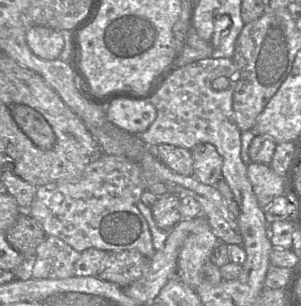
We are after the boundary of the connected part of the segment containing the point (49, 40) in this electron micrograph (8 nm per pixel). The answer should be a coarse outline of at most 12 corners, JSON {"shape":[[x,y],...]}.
{"shape":[[26,29],[30,50],[43,60],[58,59],[65,44],[59,30]]}

